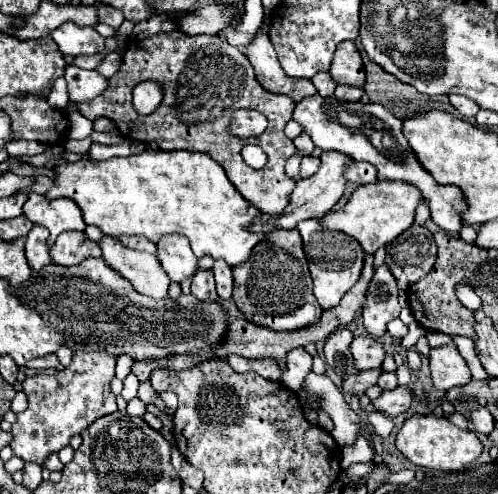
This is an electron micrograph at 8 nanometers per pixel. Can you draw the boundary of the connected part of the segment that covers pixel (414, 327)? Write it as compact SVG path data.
M413 321L412 323L410 323L410 325L408 326L409 332L406 335L406 337L404 337L404 342L409 339L409 344L416 344L416 342L418 341L418 339L422 336L425 336L427 331L426 329L424 329L424 327L422 327L417 321Z

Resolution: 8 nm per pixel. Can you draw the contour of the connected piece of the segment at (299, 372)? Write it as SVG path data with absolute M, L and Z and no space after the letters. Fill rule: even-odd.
M296 347L288 351L286 363L288 363L288 373L282 375L282 383L288 389L298 391L300 383L304 381L304 375L312 369L312 355L304 347Z

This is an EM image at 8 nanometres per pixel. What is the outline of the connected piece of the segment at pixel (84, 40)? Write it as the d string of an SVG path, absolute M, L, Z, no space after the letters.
M72 21L48 33L64 55L92 55L104 51L104 37L90 25L80 27Z

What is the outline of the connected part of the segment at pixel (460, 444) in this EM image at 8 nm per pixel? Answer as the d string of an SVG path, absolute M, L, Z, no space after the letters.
M412 415L404 421L402 429L396 435L398 451L414 465L426 469L442 469L442 471L460 471L464 465L472 463L482 453L482 443L474 431L458 429L444 415Z

